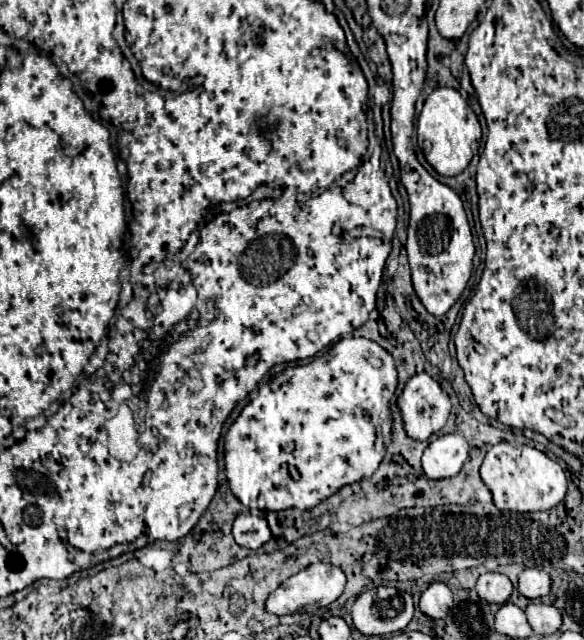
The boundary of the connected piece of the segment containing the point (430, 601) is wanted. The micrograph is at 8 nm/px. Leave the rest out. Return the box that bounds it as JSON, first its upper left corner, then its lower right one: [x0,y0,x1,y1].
[418,582,452,620]

